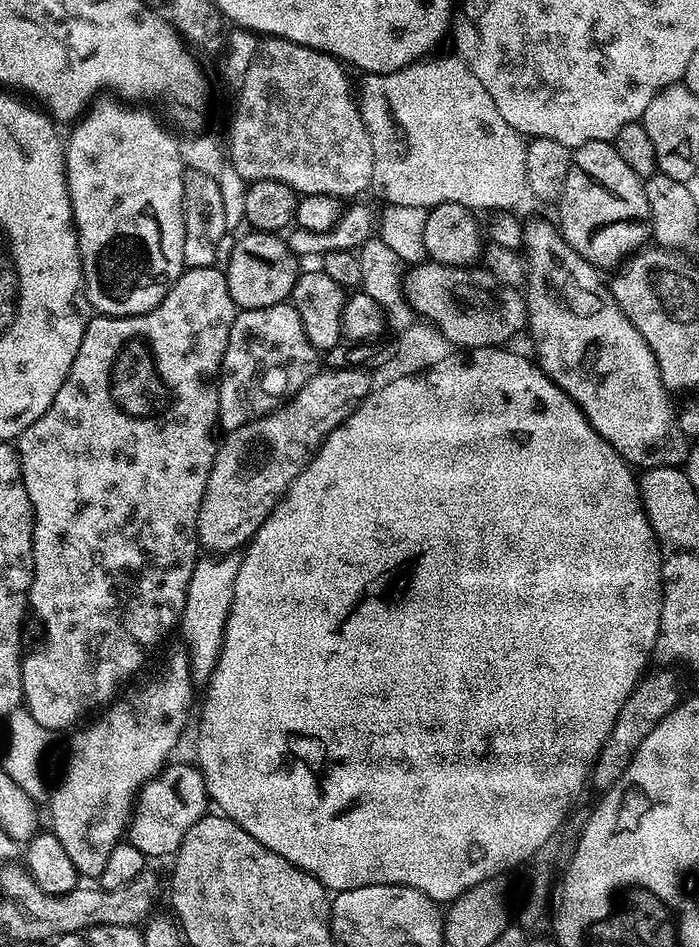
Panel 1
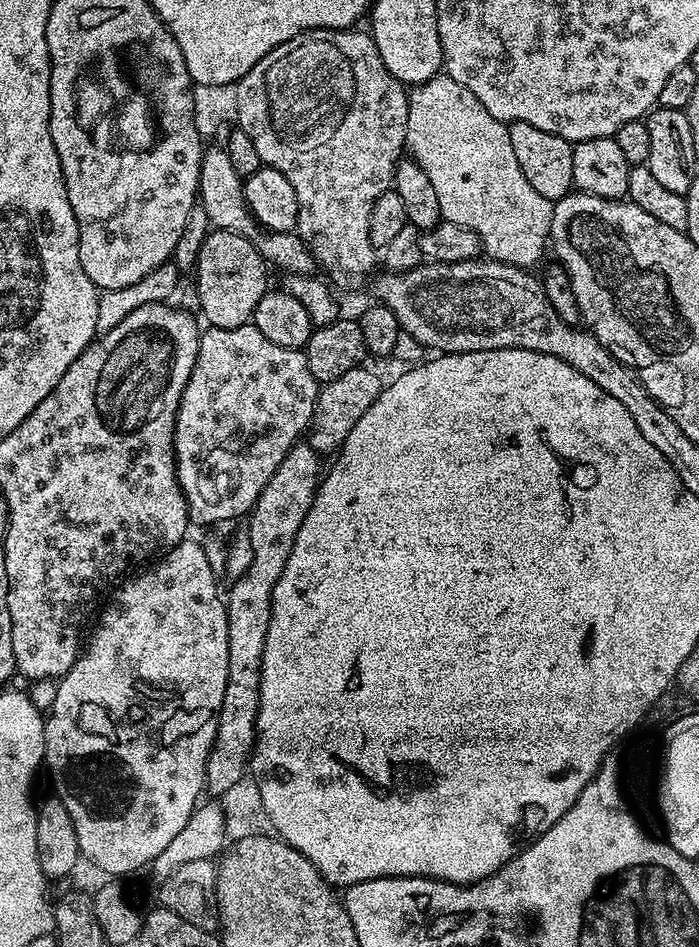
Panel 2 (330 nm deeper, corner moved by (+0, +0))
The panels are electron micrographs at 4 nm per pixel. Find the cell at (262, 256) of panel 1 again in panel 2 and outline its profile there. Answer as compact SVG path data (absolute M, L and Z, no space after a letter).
M219 230L209 231L200 243L194 269L199 315L204 315L214 328L237 328L249 323L254 306L258 306L264 293L269 291L268 272L270 268L264 255L246 238Z

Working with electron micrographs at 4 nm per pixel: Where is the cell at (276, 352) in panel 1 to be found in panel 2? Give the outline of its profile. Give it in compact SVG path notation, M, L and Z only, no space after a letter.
M250 322L237 328L208 326L201 331L198 358L190 382L186 382L186 390L182 390L172 439L176 452L176 481L184 491L188 518L193 525L220 524L223 520L236 520L251 513L258 494L262 494L282 458L286 458L292 445L311 425L320 390L321 385L316 383L314 374L310 374L301 349L269 342Z

